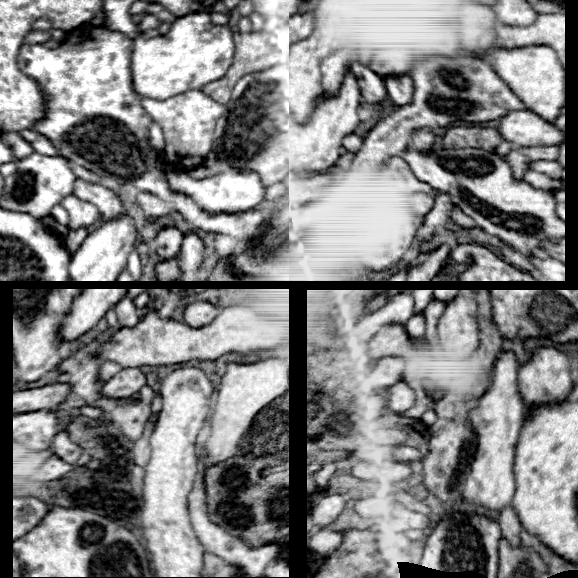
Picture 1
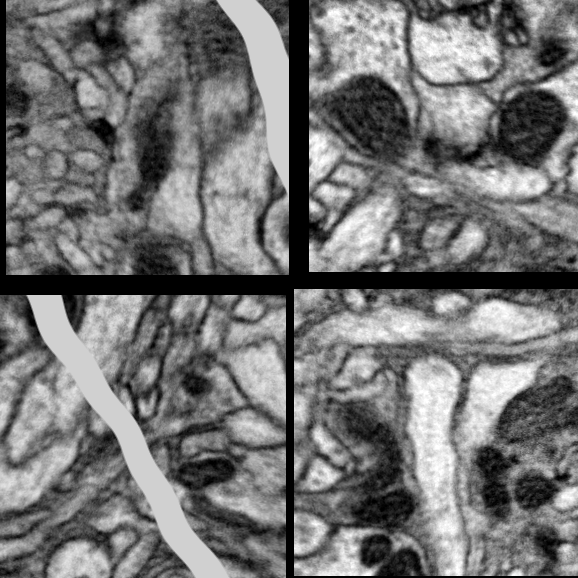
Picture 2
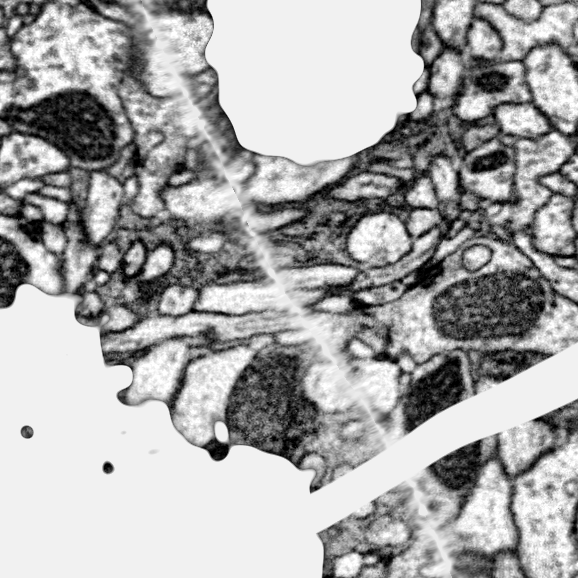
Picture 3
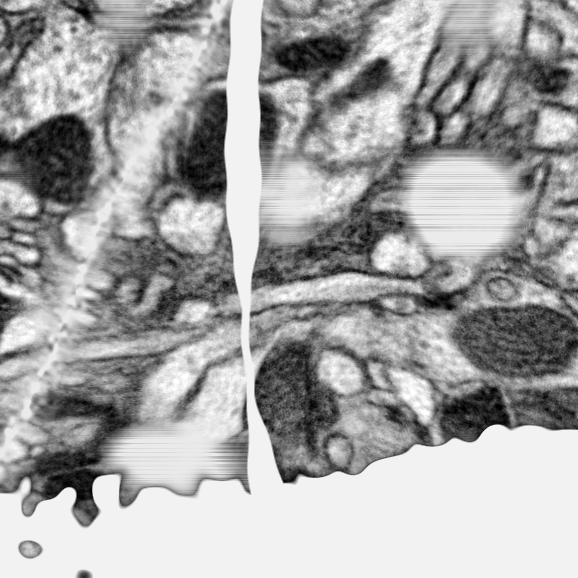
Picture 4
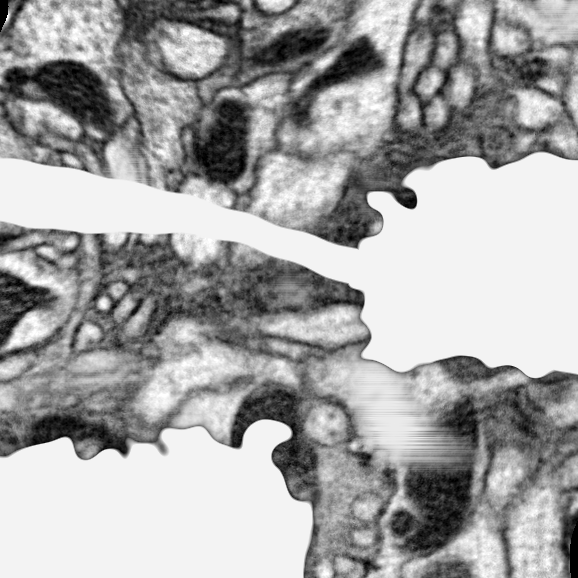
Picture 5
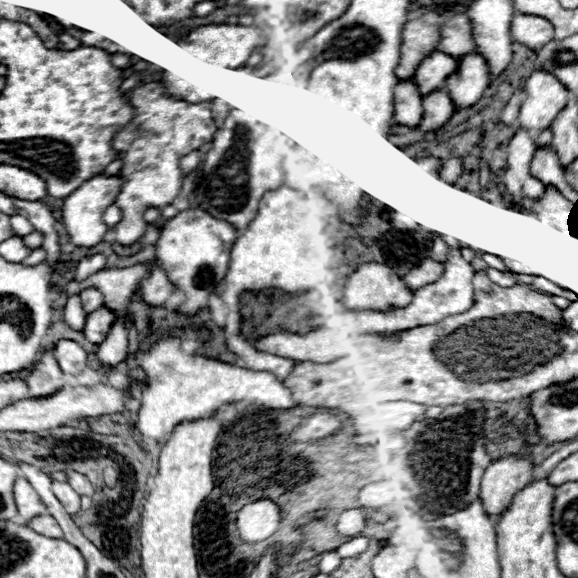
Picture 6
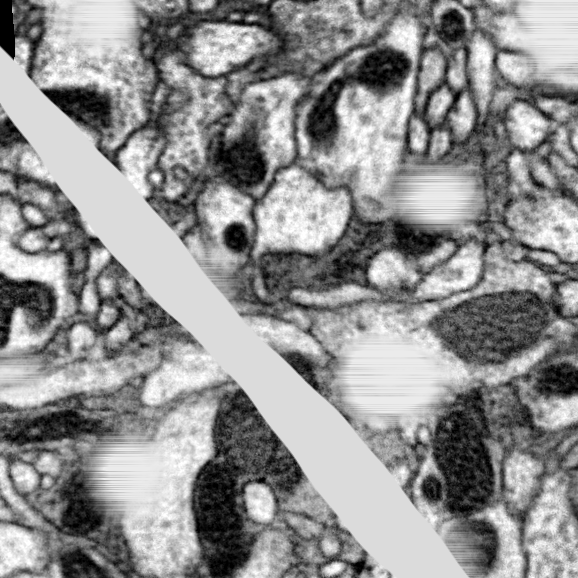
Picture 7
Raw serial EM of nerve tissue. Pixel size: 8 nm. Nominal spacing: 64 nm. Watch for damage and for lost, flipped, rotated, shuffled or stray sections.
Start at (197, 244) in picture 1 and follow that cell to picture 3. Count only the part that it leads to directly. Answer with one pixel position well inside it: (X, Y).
(158, 262)

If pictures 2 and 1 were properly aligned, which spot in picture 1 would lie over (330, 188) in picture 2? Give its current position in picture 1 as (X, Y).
(75, 202)

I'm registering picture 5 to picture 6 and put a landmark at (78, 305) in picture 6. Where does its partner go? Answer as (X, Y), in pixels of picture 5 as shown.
(108, 295)

